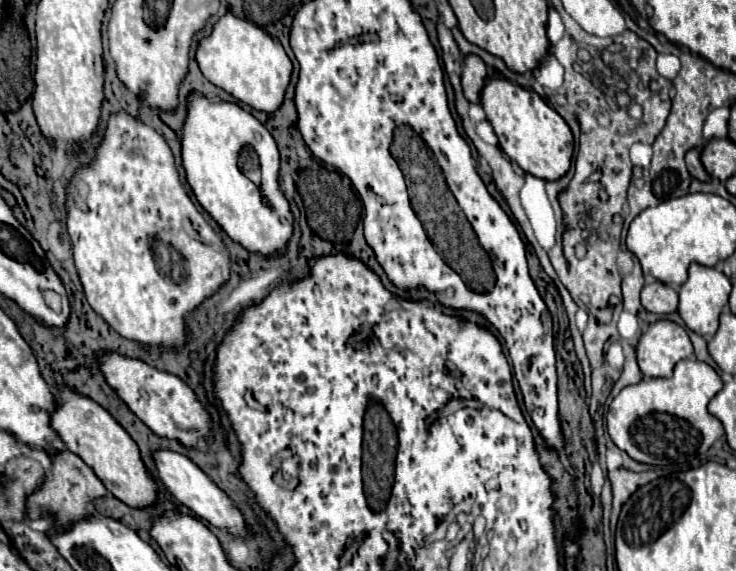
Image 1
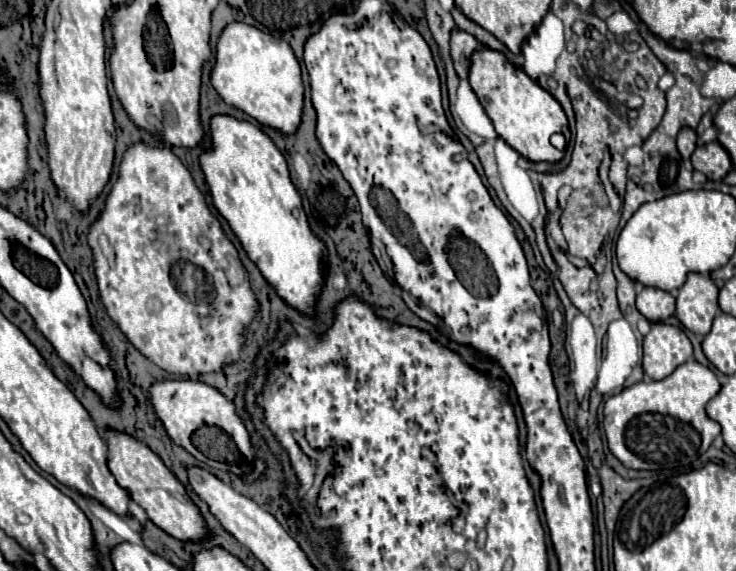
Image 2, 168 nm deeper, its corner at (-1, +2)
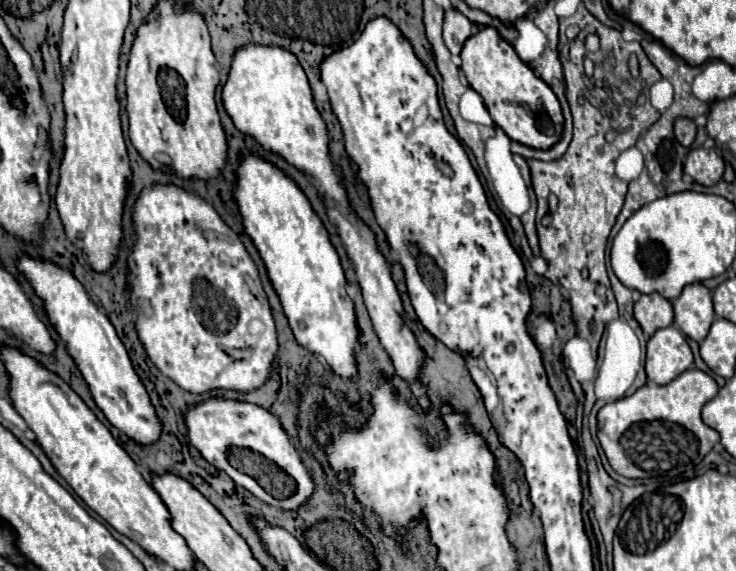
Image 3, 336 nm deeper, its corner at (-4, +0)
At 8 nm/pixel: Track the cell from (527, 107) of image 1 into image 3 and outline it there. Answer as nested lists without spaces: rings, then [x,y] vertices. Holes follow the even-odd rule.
[[[478,28],[478,32],[466,40],[460,58],[470,86],[484,98],[494,124],[500,126],[514,142],[536,150],[552,148],[558,142],[558,136],[542,132],[548,126],[564,128],[564,116],[556,94],[528,64],[518,58],[514,48],[502,40],[494,28]]]

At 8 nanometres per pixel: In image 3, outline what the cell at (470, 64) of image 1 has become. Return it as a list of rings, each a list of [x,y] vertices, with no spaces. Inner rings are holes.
[[[448,10],[444,14],[444,42],[452,54],[454,62],[460,62],[460,52],[462,52],[462,44],[474,36],[476,26],[462,16],[458,10]]]

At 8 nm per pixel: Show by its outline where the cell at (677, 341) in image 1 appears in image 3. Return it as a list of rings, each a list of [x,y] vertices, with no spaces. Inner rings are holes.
[[[666,326],[654,332],[646,344],[646,374],[654,384],[668,384],[694,364],[692,350],[680,330]]]

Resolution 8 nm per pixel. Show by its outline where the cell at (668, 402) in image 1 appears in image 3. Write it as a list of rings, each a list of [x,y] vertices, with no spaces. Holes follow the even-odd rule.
[[[690,368],[670,384],[646,384],[632,396],[610,402],[598,412],[598,440],[610,466],[626,478],[666,478],[670,482],[690,480],[696,466],[720,440],[720,434],[700,418],[702,406],[718,392],[712,376]]]

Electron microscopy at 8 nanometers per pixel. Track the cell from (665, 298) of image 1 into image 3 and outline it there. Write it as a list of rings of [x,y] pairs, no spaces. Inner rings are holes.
[[[658,292],[642,294],[640,300],[634,304],[634,316],[648,336],[652,336],[658,328],[666,328],[674,322],[674,310],[670,300],[666,300]]]

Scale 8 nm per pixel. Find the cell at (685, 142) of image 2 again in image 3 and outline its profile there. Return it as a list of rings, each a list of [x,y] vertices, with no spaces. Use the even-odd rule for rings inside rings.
[[[678,118],[676,124],[674,124],[674,134],[676,134],[676,140],[684,146],[684,148],[690,148],[694,138],[696,138],[696,124],[694,120],[690,118]]]

